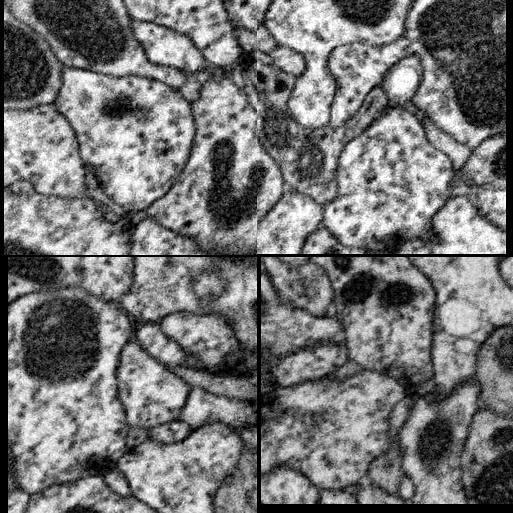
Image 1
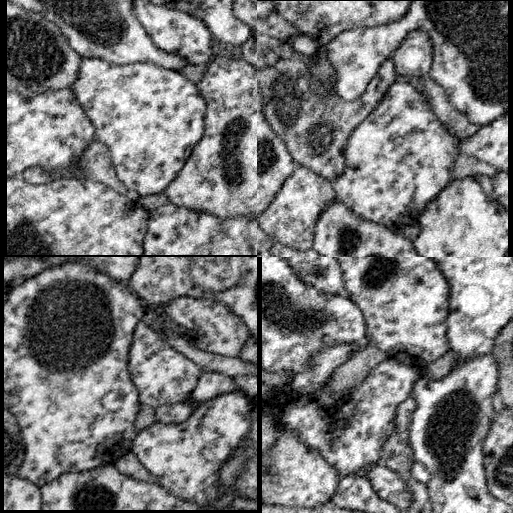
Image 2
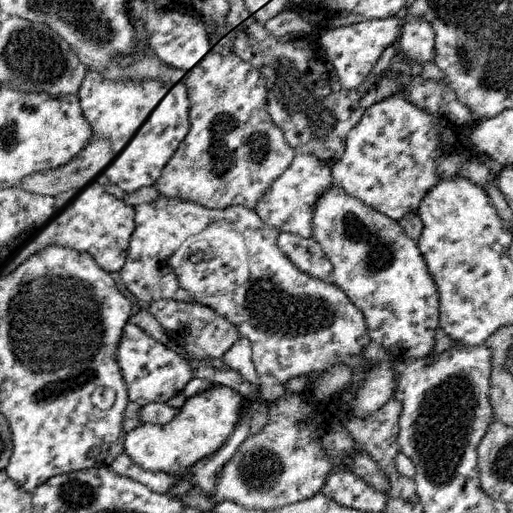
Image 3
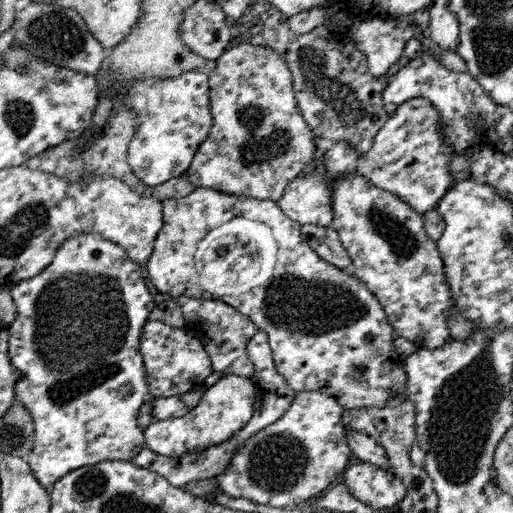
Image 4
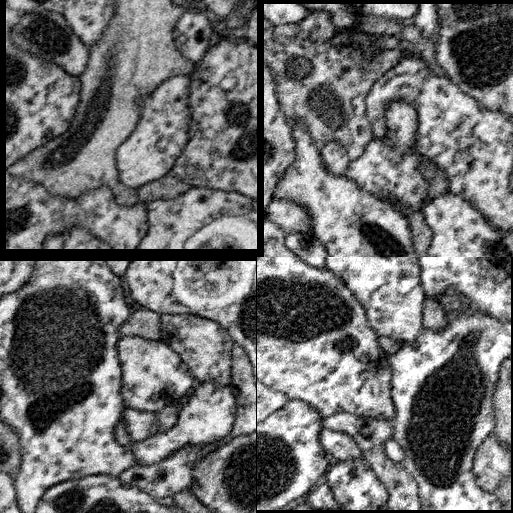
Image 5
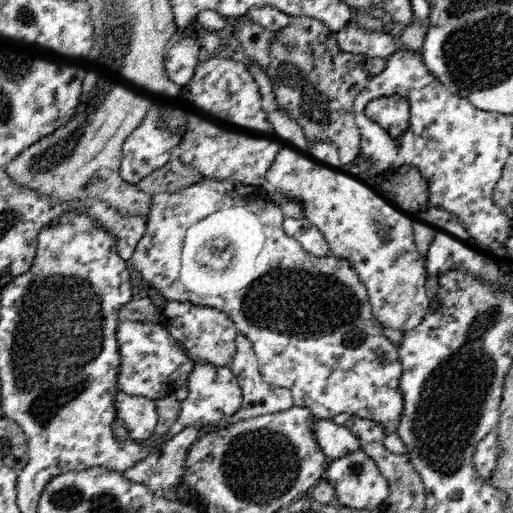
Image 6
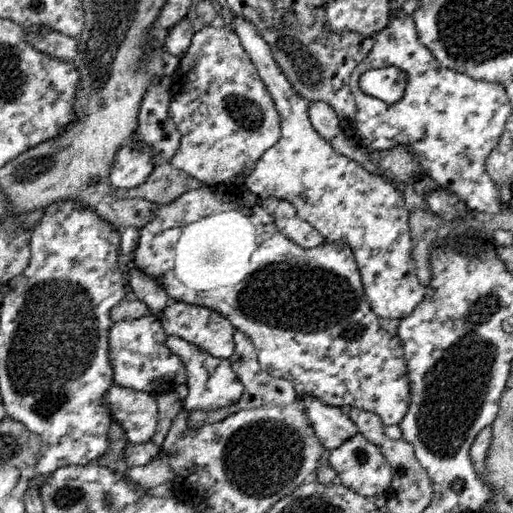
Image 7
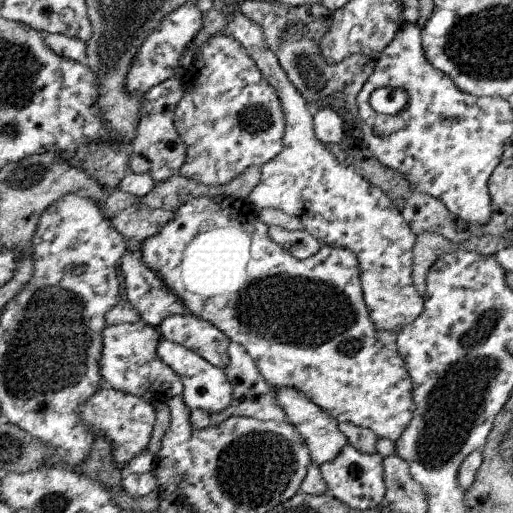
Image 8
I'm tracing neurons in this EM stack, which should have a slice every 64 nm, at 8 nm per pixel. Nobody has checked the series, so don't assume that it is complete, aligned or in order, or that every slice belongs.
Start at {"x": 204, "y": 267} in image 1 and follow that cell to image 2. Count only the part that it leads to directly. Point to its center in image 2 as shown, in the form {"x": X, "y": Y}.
{"x": 290, "y": 320}

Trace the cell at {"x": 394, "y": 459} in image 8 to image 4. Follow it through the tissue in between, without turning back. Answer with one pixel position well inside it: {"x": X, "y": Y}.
{"x": 394, "y": 429}

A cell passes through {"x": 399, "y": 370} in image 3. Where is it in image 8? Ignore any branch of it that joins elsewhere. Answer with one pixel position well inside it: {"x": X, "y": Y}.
{"x": 476, "y": 339}

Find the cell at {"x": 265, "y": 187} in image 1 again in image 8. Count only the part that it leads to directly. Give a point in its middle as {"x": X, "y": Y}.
{"x": 230, "y": 119}

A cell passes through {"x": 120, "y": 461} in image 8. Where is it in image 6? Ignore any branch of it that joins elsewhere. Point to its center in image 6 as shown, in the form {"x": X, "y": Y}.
{"x": 139, "y": 415}

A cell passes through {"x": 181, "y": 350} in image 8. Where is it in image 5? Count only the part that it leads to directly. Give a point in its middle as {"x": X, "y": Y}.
{"x": 208, "y": 416}

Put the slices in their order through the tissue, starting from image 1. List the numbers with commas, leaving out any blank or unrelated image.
1, 2, 3, 4, 5, 6, 7, 8

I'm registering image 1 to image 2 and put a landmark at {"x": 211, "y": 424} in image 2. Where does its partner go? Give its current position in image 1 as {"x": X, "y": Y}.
{"x": 198, "y": 444}

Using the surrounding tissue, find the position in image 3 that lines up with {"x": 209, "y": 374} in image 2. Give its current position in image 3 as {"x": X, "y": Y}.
{"x": 201, "y": 375}

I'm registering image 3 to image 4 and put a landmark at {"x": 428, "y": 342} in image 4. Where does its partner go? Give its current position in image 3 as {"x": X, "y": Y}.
{"x": 408, "y": 346}

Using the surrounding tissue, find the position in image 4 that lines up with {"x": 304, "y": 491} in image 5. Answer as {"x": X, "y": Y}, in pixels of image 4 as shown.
{"x": 321, "y": 486}

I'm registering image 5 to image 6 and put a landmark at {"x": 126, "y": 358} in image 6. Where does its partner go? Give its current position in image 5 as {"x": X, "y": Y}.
{"x": 122, "y": 369}

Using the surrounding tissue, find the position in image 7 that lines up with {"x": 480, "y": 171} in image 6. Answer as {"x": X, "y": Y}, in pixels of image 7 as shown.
{"x": 478, "y": 142}

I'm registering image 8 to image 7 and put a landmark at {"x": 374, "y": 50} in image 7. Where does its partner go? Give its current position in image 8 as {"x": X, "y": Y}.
{"x": 382, "y": 66}

